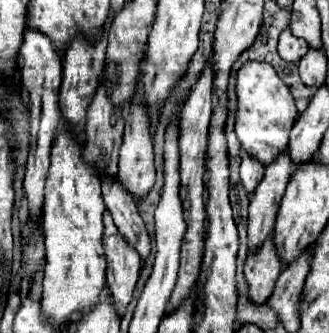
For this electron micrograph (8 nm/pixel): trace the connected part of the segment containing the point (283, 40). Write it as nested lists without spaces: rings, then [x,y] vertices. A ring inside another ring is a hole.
[[[283,30],[283,34],[279,36],[279,56],[287,62],[297,62],[305,52],[307,52],[307,42],[303,42],[303,38],[295,38],[289,30]]]

